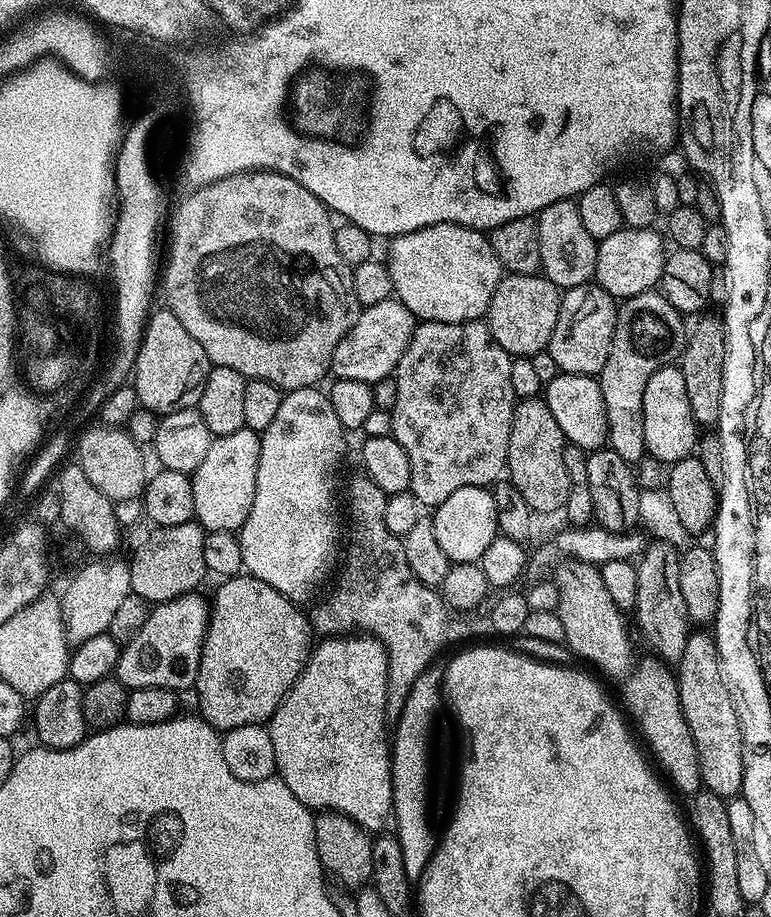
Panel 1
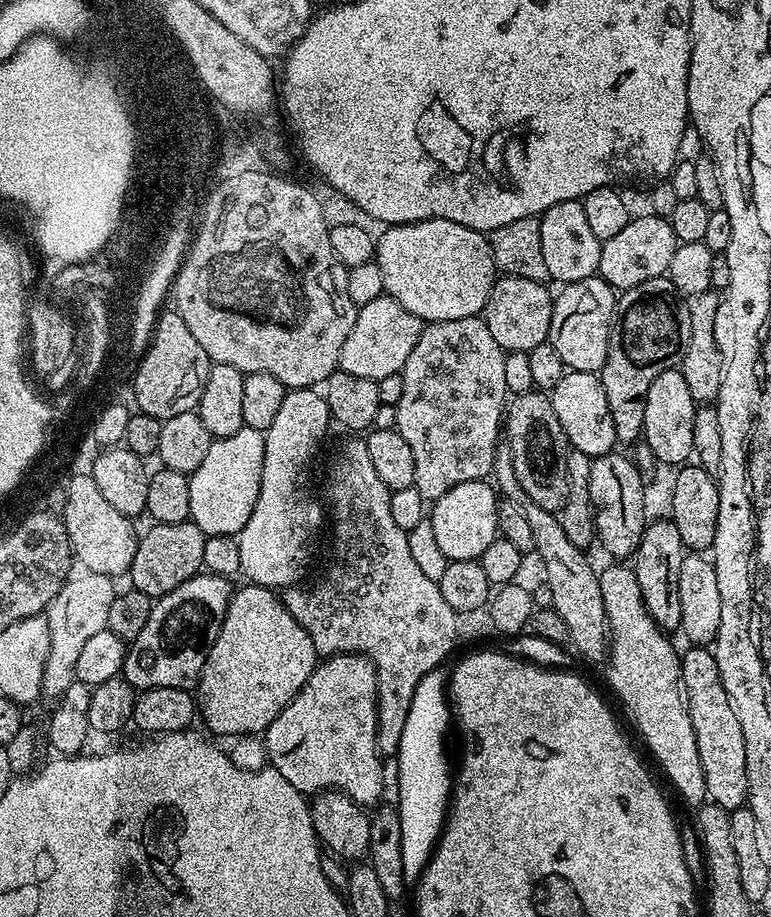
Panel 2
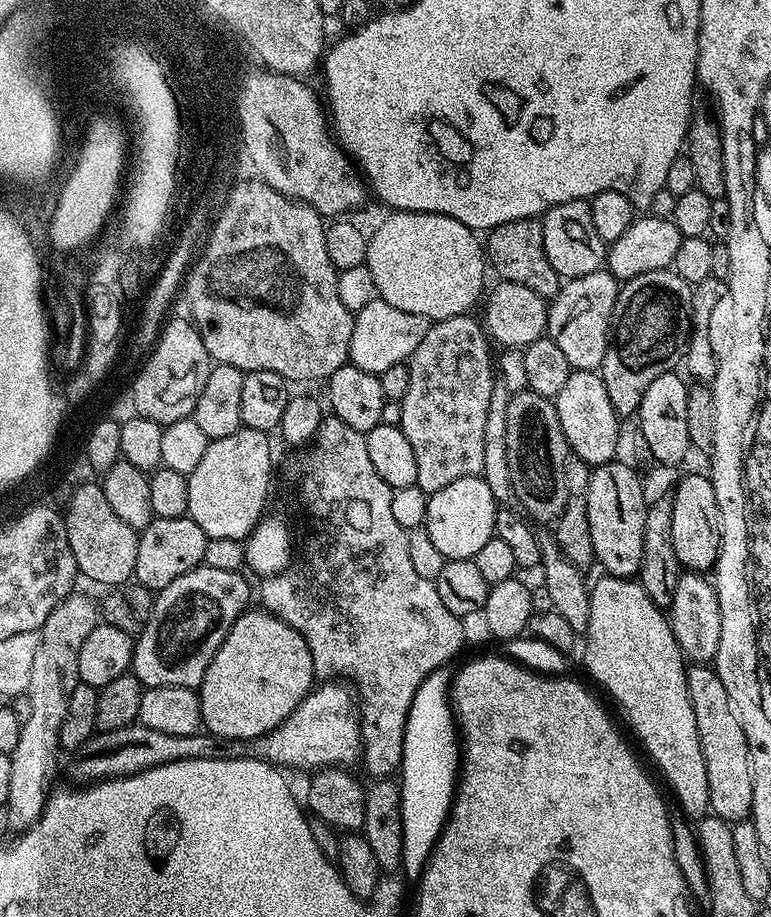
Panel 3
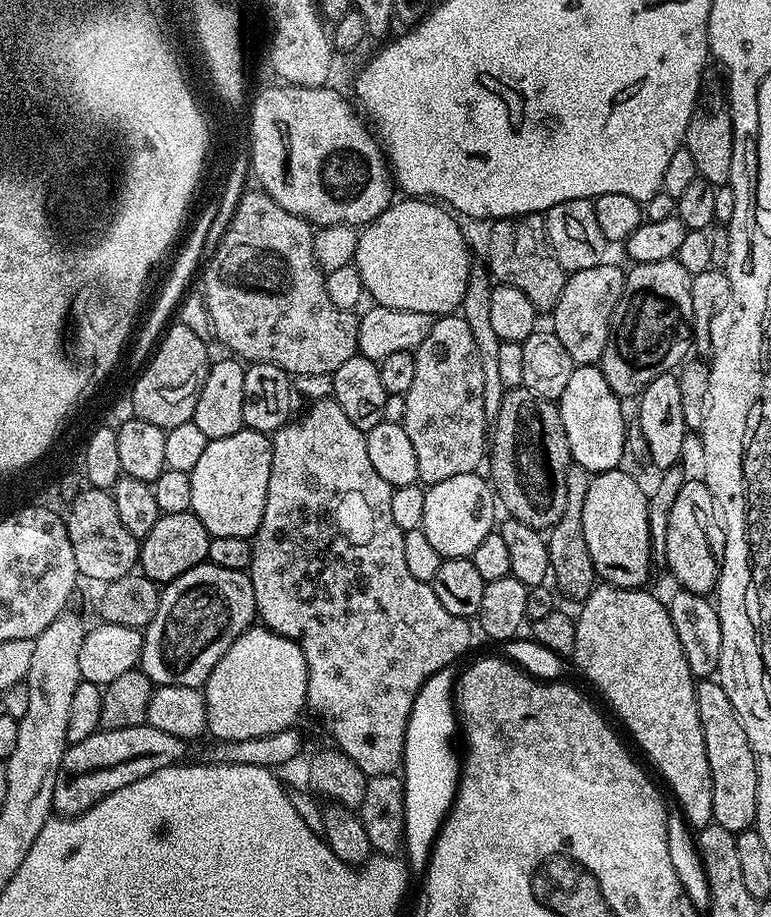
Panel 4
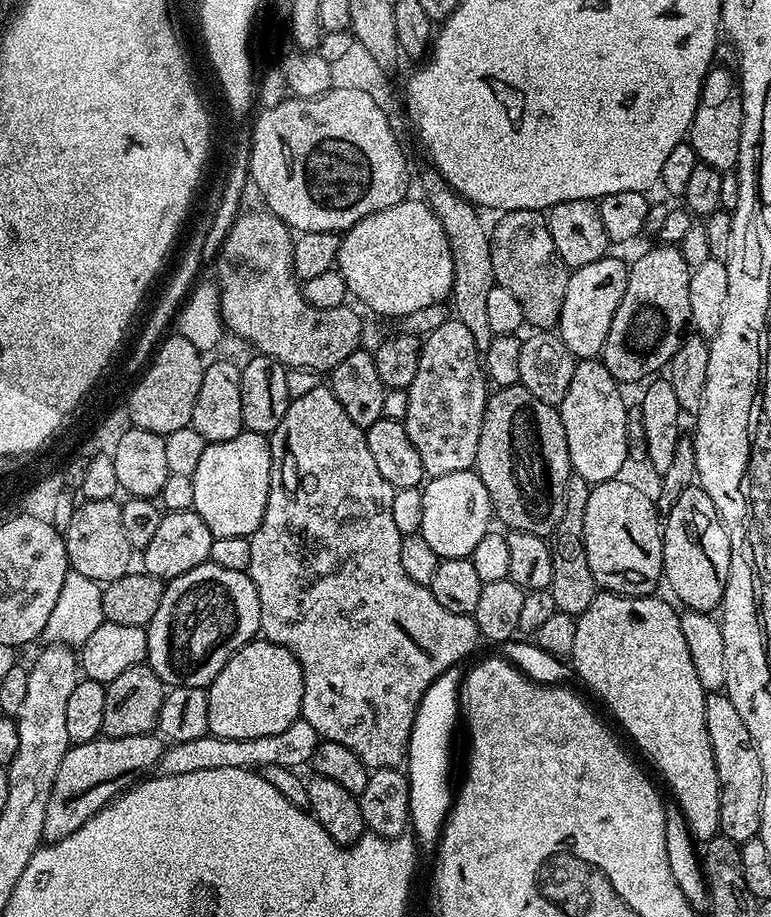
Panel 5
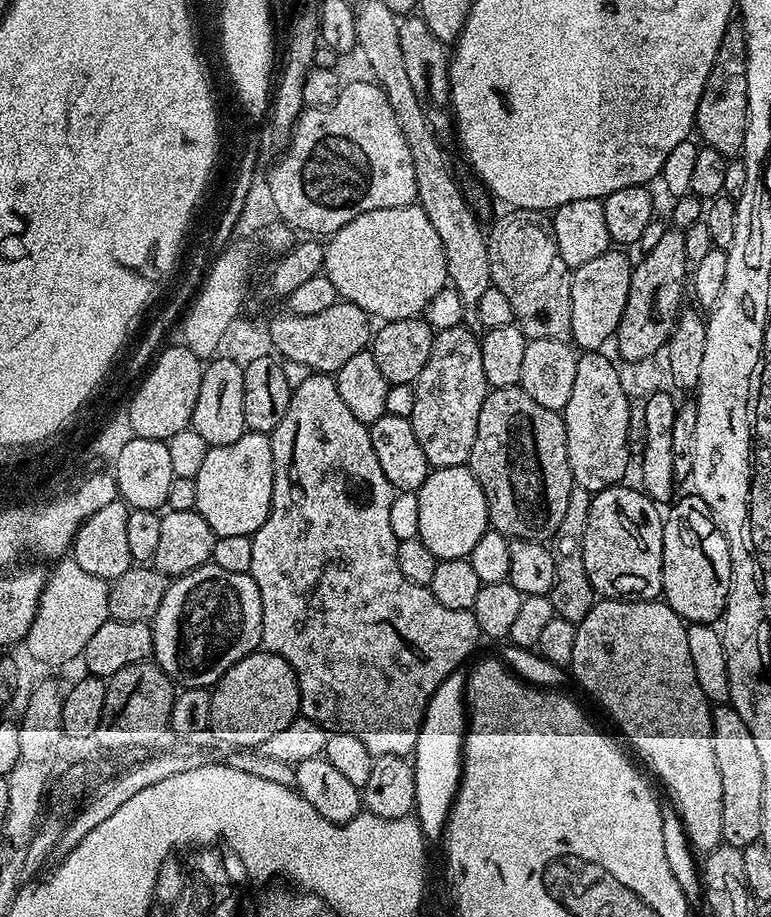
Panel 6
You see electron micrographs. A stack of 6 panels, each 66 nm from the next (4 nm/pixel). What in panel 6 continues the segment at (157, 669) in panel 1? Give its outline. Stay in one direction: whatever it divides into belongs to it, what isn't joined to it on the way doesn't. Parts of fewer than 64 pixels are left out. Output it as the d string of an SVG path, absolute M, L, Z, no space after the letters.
M214 563L169 583L152 626L152 656L180 688L211 689L244 656L261 647L262 602L251 575L230 574Z

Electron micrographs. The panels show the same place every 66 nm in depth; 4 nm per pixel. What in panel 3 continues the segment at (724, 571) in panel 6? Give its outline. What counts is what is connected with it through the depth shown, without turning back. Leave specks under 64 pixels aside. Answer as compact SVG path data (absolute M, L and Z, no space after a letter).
M684 476L676 484L676 492L671 493L672 517L674 518L674 550L678 562L685 569L697 573L707 573L720 557L720 508L716 505L716 495L711 479L704 476Z

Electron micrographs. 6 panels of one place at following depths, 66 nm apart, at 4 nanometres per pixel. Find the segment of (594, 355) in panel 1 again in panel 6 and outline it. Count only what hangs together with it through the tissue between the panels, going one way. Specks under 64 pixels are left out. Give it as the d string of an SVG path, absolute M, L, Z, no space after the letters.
M609 250L598 254L591 262L574 269L570 286L570 326L571 343L580 350L600 350L603 344L615 337L616 327L620 325L622 310L626 310L626 298L630 294L630 278L634 267L633 257L628 257L624 250Z

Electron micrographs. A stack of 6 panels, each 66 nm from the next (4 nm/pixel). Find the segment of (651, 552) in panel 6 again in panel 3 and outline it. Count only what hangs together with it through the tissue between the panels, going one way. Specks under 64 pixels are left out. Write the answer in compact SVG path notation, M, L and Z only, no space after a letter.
M615 462L598 464L591 469L592 477L588 487L588 501L586 510L590 514L590 539L594 542L595 563L604 567L603 571L610 576L632 578L640 571L642 562L642 538L646 526L646 514L649 501L644 500L644 484L641 473L630 466L622 466Z

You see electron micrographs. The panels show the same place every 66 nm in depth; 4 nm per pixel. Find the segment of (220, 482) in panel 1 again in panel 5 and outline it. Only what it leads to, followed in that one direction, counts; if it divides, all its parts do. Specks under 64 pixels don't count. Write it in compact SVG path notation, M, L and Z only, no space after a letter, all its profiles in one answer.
M240 432L226 442L205 443L202 458L198 462L198 470L191 476L194 482L194 510L210 526L213 537L246 536L258 530L266 510L266 498L270 490L270 474L272 473L272 445L269 437L263 432Z

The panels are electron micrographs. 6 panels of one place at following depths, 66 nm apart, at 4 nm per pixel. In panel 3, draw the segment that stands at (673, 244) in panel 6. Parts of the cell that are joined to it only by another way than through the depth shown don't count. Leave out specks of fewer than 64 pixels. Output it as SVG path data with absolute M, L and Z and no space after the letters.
M671 267L651 270L623 281L612 311L606 358L598 369L600 377L606 382L606 394L610 394L610 406L614 406L617 417L635 417L642 406L642 398L646 398L650 382L681 367L688 349L688 339L692 336L692 290L693 285L684 281Z

